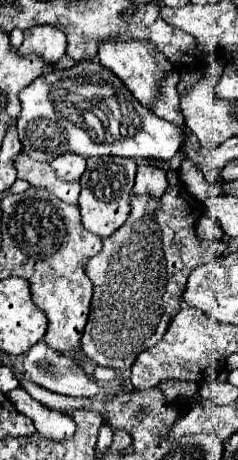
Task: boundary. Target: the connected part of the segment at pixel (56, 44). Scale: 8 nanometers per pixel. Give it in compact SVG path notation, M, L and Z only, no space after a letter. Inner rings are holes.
M34 26L24 30L24 42L18 54L38 54L46 62L58 62L66 54L66 36L56 26Z

